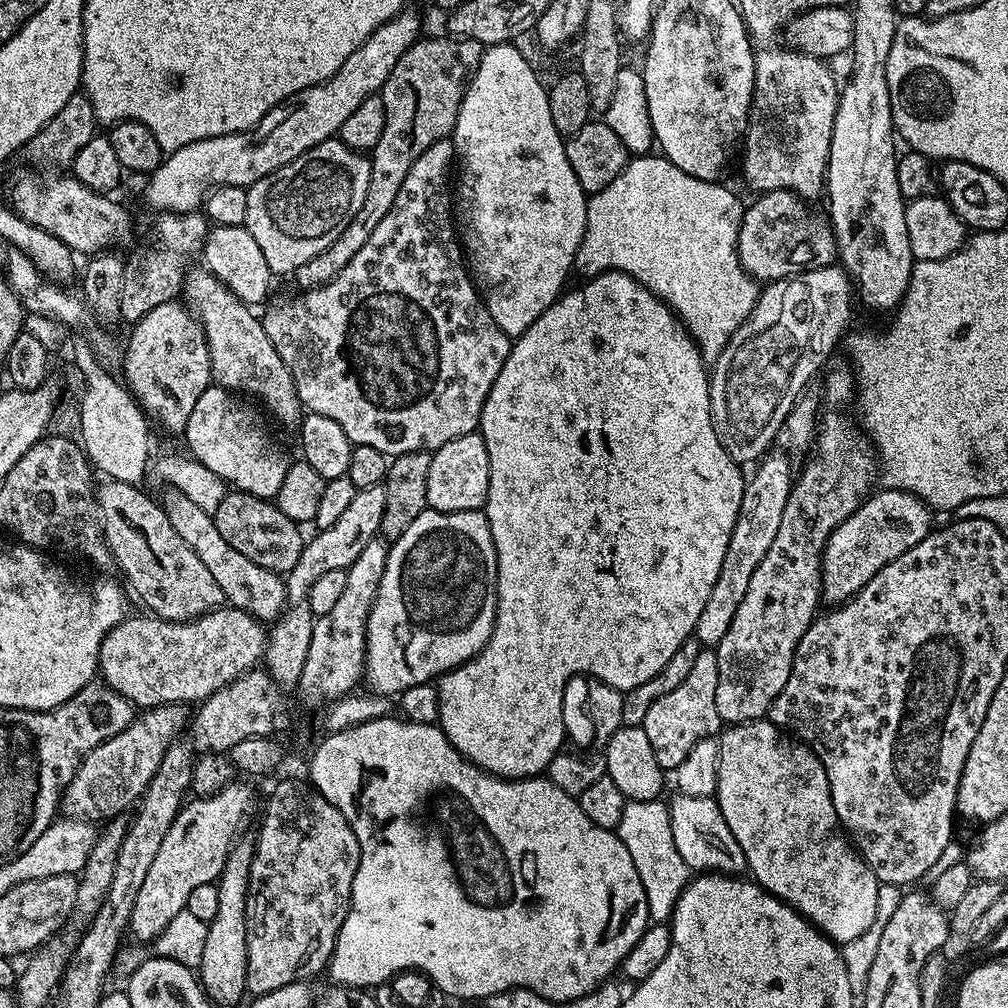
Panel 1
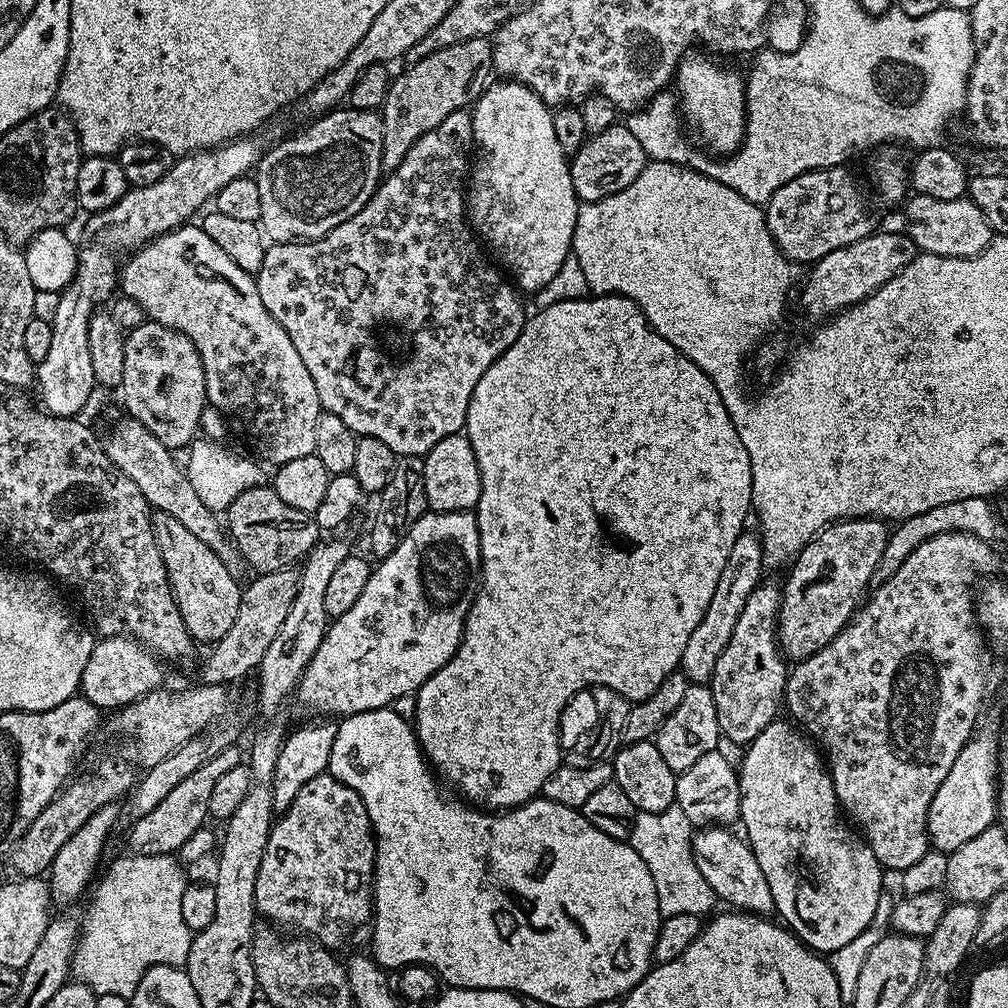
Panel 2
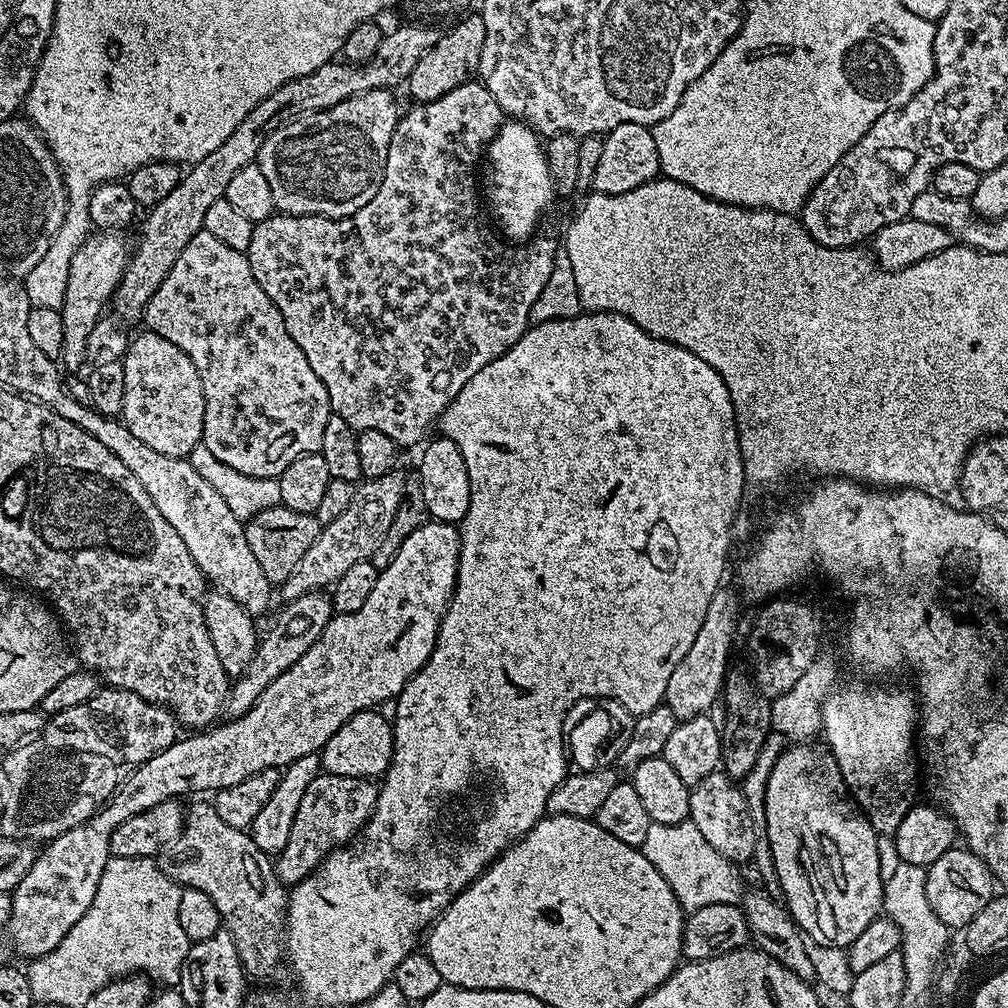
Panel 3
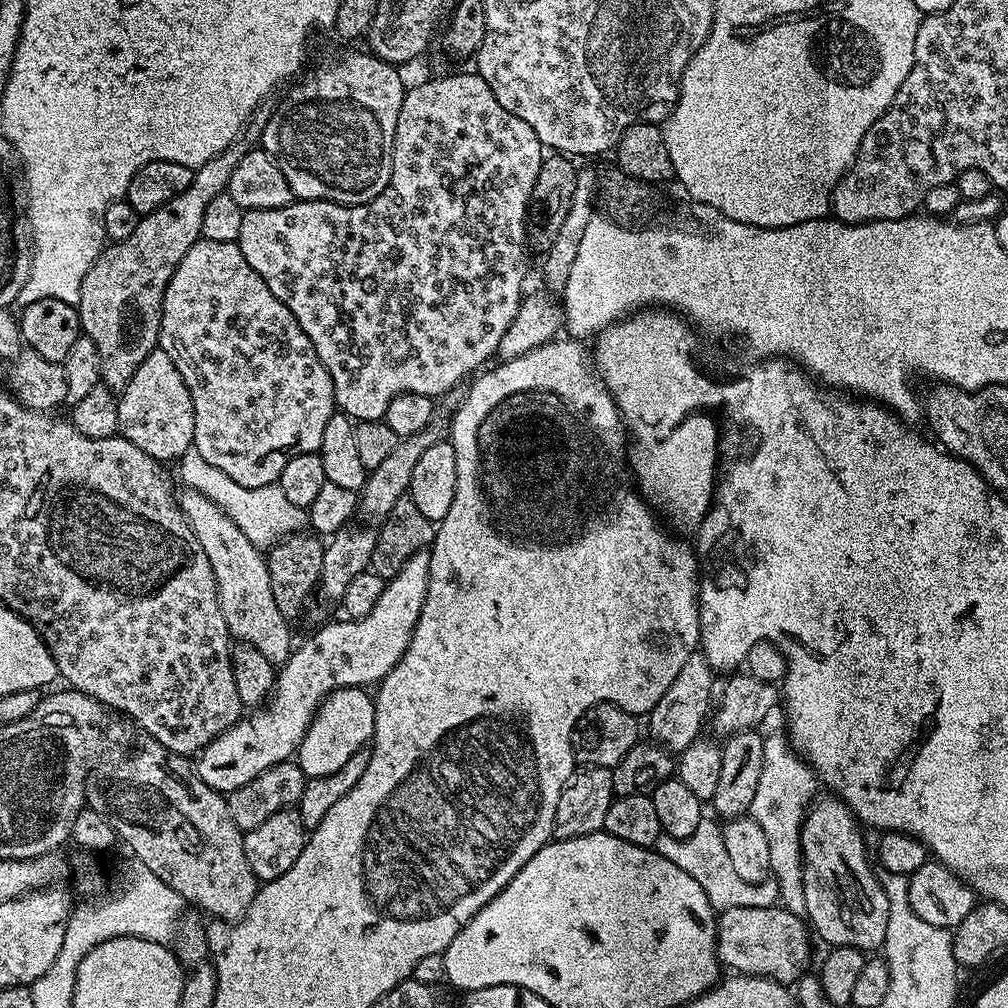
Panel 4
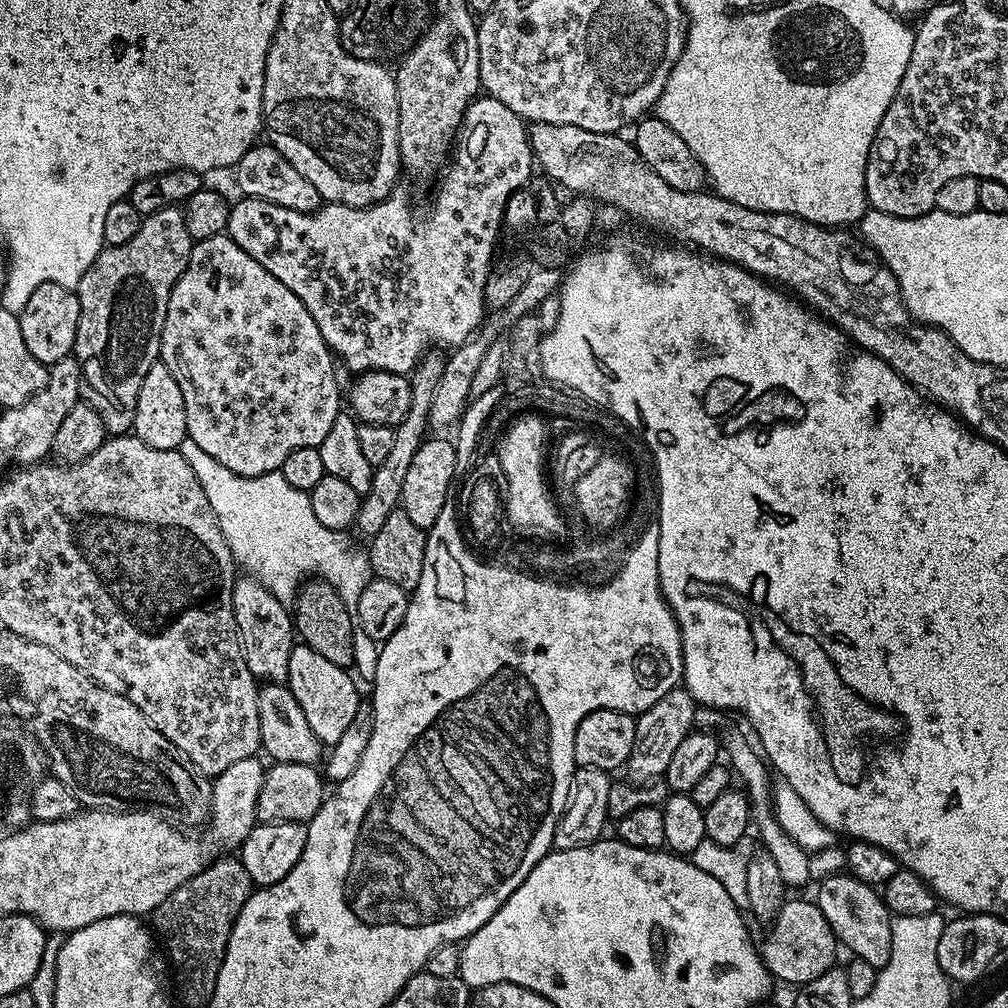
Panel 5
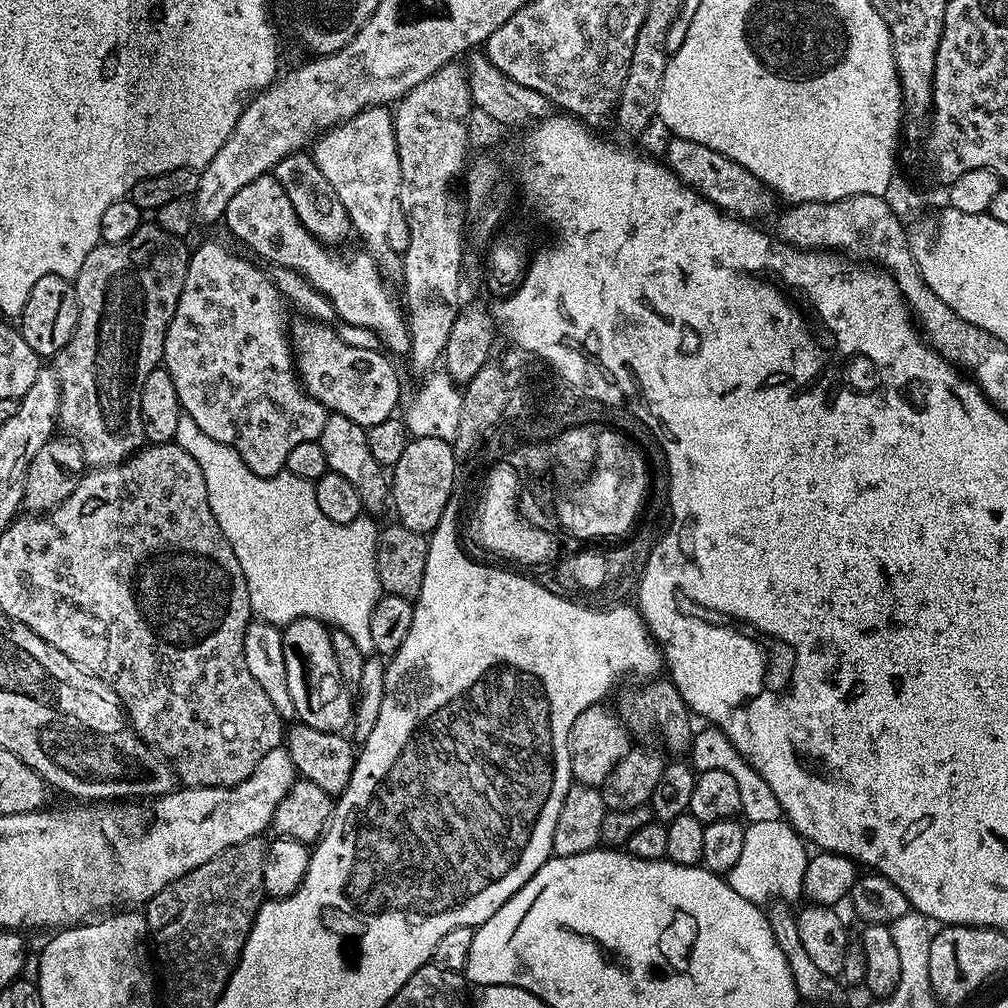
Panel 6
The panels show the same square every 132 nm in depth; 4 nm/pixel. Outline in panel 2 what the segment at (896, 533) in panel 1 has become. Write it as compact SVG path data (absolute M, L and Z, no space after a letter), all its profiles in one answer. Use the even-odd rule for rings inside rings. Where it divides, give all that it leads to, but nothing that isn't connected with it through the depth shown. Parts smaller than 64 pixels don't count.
M879 518L842 520L817 532L809 544L791 561L787 569L788 581L783 581L782 584L780 614L776 625L776 638L780 642L780 650L789 661L799 662L822 650L822 646L829 644L856 615L862 597L869 589L868 582L872 575L877 575L878 558L882 558L882 550L886 550L889 535L889 525Z

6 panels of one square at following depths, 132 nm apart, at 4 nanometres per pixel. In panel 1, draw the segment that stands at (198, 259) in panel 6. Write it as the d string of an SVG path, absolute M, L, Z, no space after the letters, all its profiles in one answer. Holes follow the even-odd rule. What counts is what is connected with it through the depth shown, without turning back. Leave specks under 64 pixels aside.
M36 170L28 171L32 172L20 173L12 184L12 211L26 222L46 230L46 234L57 236L73 253L99 254L116 246L112 244L122 243L131 234L132 220L127 210L112 200L116 198L90 190L71 174L57 174L52 170L43 174ZM203 266L189 267L182 287L182 300L204 327L213 381L233 394L257 396L282 423L299 425L302 405L294 378L286 362L278 358L274 342L266 338L261 317L255 316L249 305L241 302L213 272Z

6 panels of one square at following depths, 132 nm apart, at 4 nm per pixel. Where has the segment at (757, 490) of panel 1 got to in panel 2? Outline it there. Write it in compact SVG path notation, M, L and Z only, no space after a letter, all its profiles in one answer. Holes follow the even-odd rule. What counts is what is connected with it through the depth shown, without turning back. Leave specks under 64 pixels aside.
M755 531L741 532L738 542L734 542L730 554L726 557L726 566L718 578L718 587L710 598L710 606L706 606L706 614L698 626L694 626L694 634L690 634L690 642L686 642L686 650L682 650L679 671L694 684L708 684L714 674L714 666L718 666L718 658L722 658L722 650L726 650L726 642L730 642L730 634L734 634L734 625L738 622L738 614L742 614L742 606L746 606L746 598L762 582L760 572L765 571L762 558L760 537Z

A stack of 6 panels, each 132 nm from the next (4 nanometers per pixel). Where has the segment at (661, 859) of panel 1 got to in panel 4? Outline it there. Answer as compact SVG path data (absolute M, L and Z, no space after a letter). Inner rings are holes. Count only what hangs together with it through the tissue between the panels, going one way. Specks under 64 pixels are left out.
M705 818L698 822L698 830L690 834L690 838L674 838L661 835L655 846L655 851L662 854L662 858L674 862L681 870L686 870L702 890L706 890L706 898L710 898L713 908L723 910L737 908L738 906L750 906L751 908L771 908L780 899L780 892L776 888L775 879L763 880L761 884L745 882L734 871L730 863L730 857L726 855L726 842L722 842L722 828L715 819Z

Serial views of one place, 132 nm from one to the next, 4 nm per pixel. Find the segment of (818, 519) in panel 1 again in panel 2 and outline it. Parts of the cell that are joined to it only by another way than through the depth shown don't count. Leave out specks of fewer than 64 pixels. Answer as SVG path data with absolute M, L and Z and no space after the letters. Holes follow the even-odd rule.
M761 582L752 591L750 598L746 598L746 606L742 606L742 614L738 614L734 634L730 634L730 642L726 642L722 658L718 658L718 666L714 666L710 687L714 694L714 706L718 710L718 726L725 741L733 740L739 746L747 746L754 738L758 738L758 734L762 734L762 730L766 730L766 726L770 726L777 719L779 712L776 711L781 711L784 702L784 687L788 685L790 668L776 638L781 591L779 583L768 582Z

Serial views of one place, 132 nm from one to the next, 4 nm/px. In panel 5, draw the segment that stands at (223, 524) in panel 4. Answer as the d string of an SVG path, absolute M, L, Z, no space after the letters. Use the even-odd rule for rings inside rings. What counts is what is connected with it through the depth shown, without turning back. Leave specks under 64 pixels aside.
M251 578L237 579L232 585L232 605L250 674L260 682L287 685L290 654L294 647L294 620L289 609L278 598L274 598L266 586Z

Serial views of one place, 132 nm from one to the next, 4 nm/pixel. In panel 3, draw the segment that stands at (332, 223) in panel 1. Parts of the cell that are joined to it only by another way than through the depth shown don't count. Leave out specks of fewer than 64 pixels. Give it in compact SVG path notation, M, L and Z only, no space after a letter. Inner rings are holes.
M387 88L366 90L366 94L330 106L330 110L289 119L268 134L258 163L274 194L277 213L339 218L362 210L378 194L389 158L390 138L402 115L392 96Z

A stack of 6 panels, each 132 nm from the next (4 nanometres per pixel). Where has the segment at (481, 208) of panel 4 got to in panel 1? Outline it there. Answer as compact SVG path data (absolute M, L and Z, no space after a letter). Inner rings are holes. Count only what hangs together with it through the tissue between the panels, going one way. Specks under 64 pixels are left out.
M451 139L439 140L434 142L434 146L430 146L418 158L418 162L414 162L414 166L410 166L410 174L406 174L406 178L402 182L402 190L398 190L398 198L394 198L394 206L390 206L390 214L386 214L386 218L382 218L382 222L378 222L378 226L374 229L374 234L370 234L370 238L366 241L366 246L362 246L362 250L358 250L358 254L354 254L354 258L350 258L350 262L346 262L344 269L338 273L328 284L323 284L321 288L309 288L303 294L304 296L296 296L293 300L284 300L281 304L267 305L268 313L263 313L262 323L266 330L266 338L270 338L270 342L274 342L274 350L278 350L278 358L282 358L282 362L286 362L286 366L290 370L290 374L294 378L294 386L298 390L298 398L301 405L308 412L317 412L318 414L326 414L326 418L334 418L334 422L338 422L338 426L342 426L342 430L346 430L346 438L350 438L353 445L361 444L362 446L374 446L374 450L382 450L389 458L401 456L407 452L435 452L437 448L446 446L446 442L450 442L454 438L462 438L462 434L470 434L477 431L480 427L480 415L482 414L482 406L486 402L486 398L490 394L490 386L494 386L494 378L498 378L498 370L502 370L502 366L506 362L506 358L510 354L513 341L504 333L500 327L494 322L494 318L490 318L488 308L485 306L481 293L478 291L467 267L466 256L462 251L462 245L458 239L457 229L454 227L454 161L456 159L456 148L452 144Z

